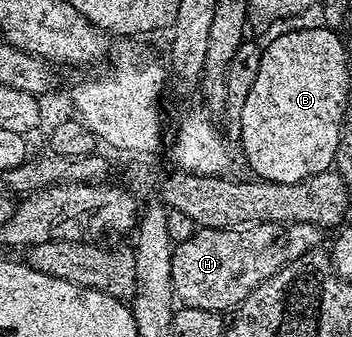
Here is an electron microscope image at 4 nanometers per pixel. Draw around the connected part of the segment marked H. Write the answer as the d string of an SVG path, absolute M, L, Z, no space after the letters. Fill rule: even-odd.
M253 222L250 226L225 230L196 229L189 240L178 243L171 252L171 288L183 306L205 308L220 312L234 311L255 291L258 285L274 273L280 272L291 261L305 256L311 250L320 249L324 231L313 224L304 222Z

